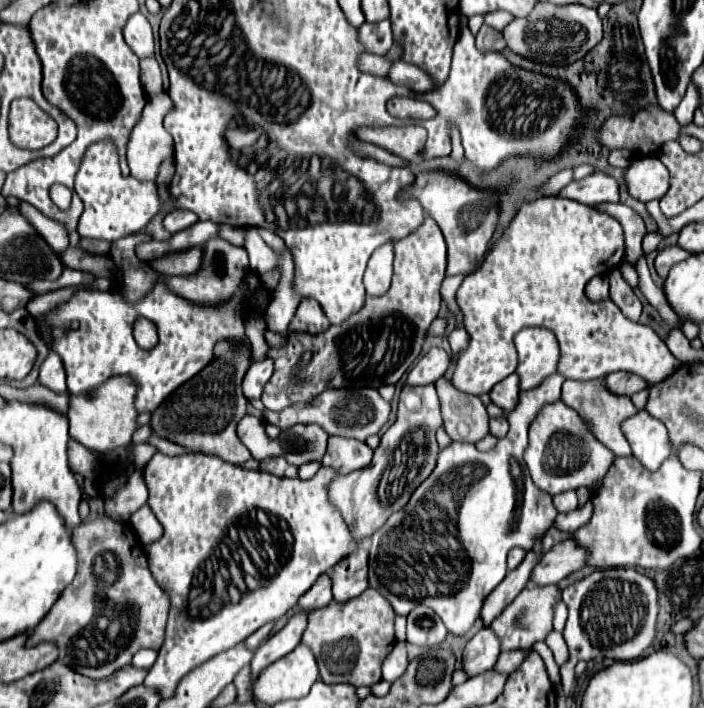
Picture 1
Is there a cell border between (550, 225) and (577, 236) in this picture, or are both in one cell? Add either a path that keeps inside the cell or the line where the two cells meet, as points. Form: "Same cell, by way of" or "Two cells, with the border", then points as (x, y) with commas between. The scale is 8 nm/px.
Same cell, by way of (563, 238)

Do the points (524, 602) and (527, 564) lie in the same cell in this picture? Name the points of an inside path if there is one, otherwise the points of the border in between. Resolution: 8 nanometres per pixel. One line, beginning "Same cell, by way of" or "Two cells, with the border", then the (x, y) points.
Two cells, with the border (490, 627), (490, 624), (500, 616), (506, 609), (506, 606), (509, 606), (514, 601), (514, 598), (530, 584)

